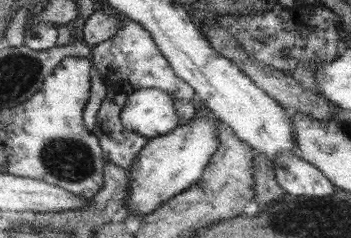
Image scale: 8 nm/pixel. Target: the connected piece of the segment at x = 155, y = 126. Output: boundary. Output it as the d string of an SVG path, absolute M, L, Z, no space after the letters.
M142 88L128 97L122 107L124 127L145 138L168 135L183 123L176 98L160 88Z

